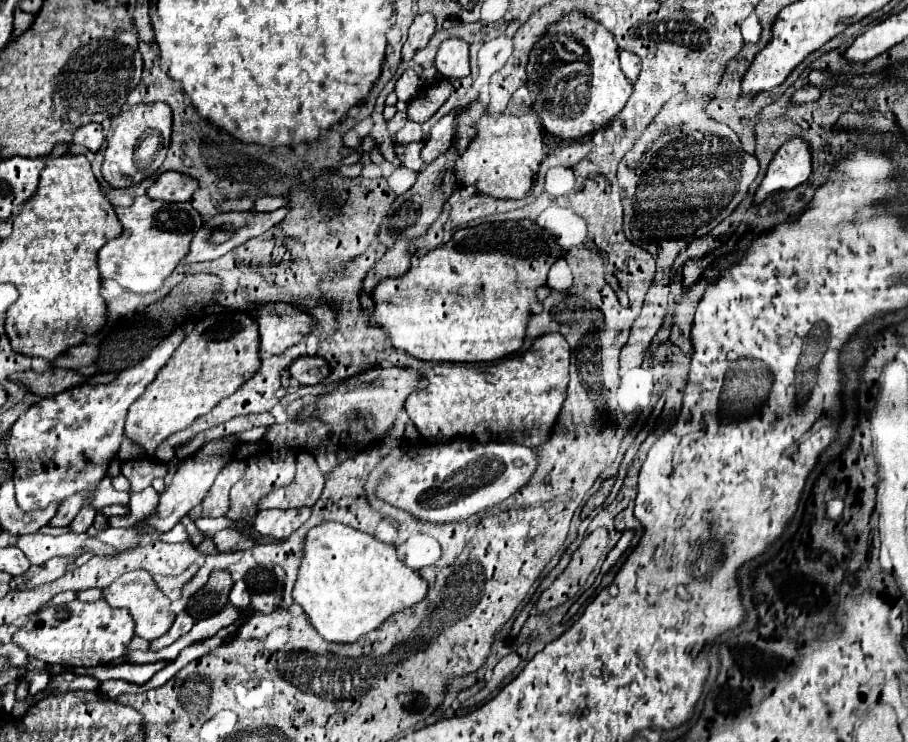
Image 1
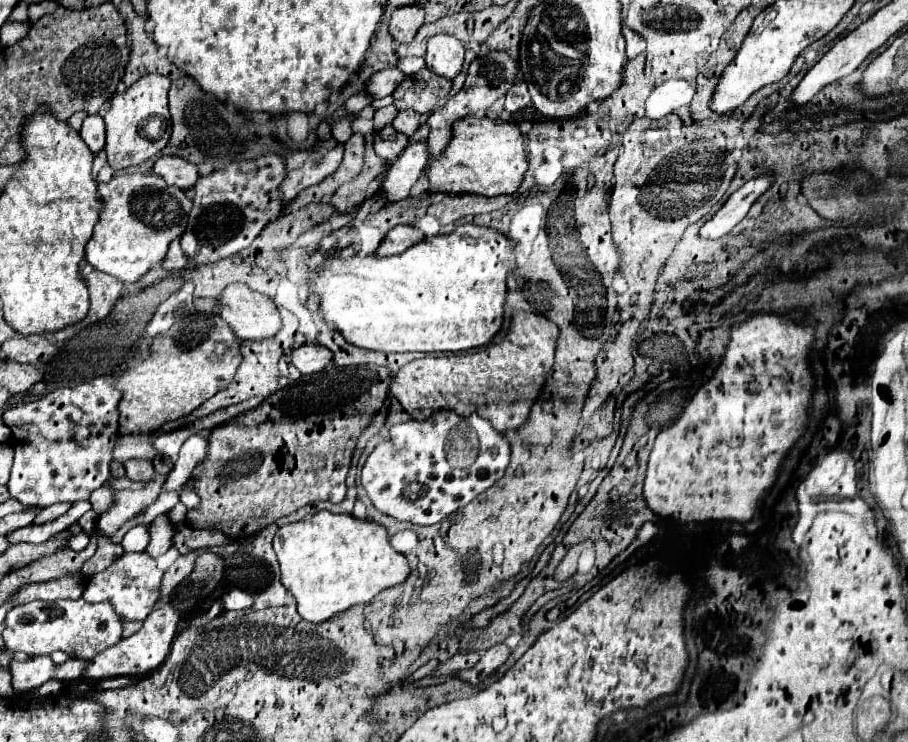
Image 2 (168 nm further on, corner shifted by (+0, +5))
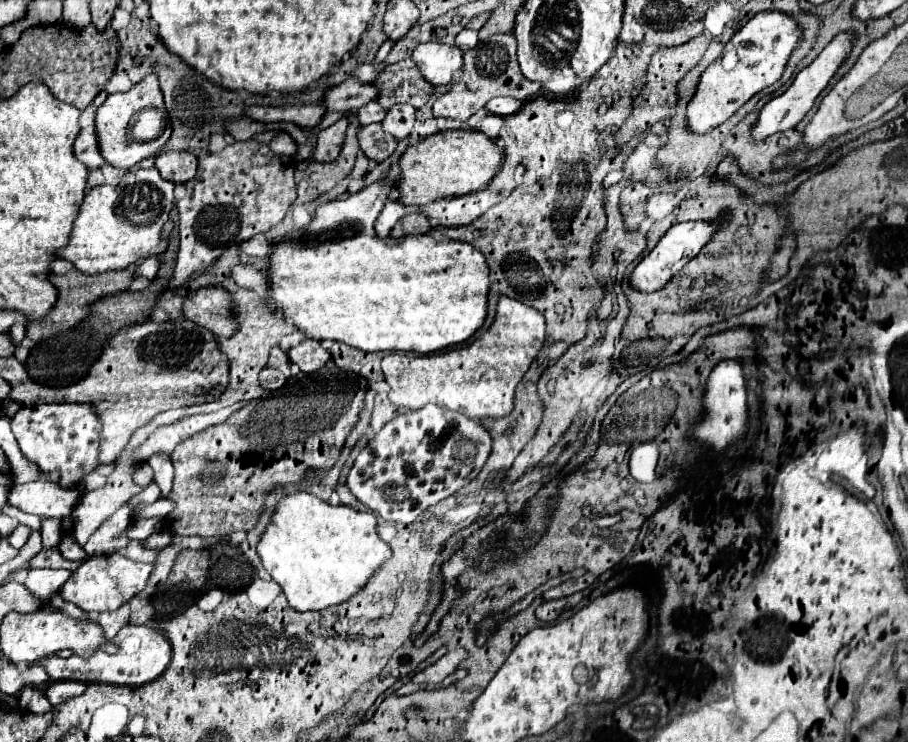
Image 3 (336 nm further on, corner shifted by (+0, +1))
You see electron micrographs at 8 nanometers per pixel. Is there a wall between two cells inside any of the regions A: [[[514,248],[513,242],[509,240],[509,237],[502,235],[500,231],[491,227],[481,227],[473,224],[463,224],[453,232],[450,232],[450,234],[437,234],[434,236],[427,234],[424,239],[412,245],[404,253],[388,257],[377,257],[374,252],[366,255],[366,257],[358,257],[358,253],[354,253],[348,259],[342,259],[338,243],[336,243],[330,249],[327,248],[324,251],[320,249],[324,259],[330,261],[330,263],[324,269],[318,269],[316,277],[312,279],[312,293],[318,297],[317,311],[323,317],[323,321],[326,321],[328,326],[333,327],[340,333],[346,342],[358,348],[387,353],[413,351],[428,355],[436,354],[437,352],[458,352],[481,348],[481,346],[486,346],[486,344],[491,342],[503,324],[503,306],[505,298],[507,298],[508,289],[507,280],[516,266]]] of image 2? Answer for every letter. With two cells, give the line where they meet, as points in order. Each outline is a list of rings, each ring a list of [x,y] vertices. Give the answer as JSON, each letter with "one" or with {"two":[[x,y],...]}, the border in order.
{"A":"one"}

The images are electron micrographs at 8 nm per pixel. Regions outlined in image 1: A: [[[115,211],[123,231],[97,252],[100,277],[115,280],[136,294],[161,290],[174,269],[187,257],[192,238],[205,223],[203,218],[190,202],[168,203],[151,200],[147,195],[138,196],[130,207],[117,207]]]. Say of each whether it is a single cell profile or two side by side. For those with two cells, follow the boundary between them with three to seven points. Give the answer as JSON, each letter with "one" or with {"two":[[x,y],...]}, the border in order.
{"A":"one"}

